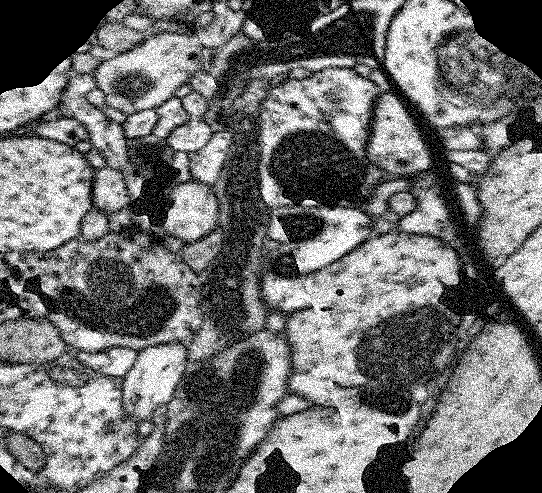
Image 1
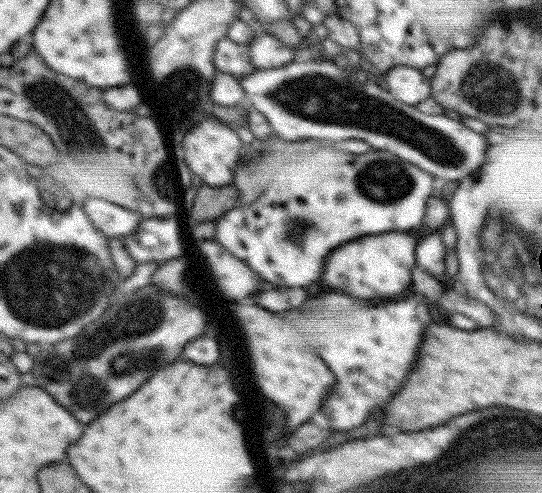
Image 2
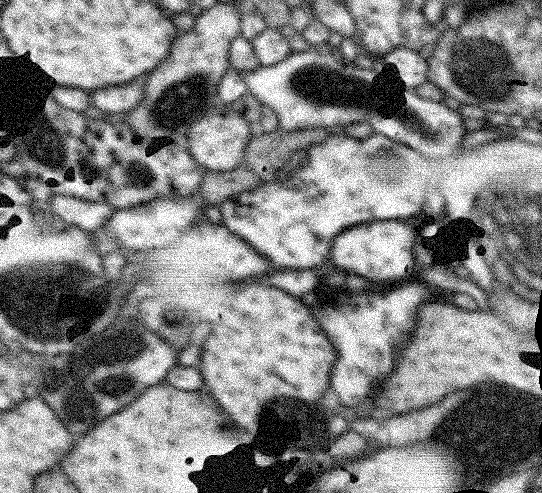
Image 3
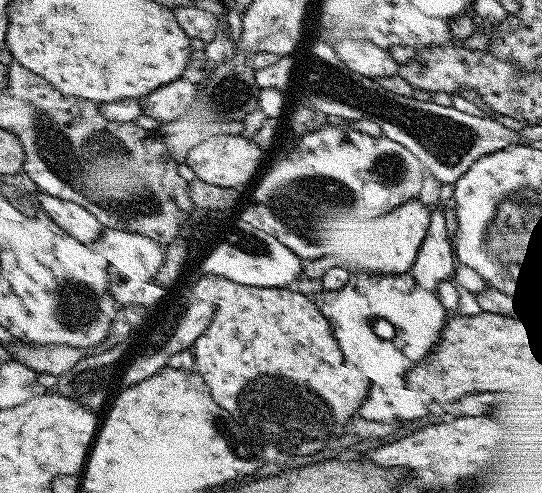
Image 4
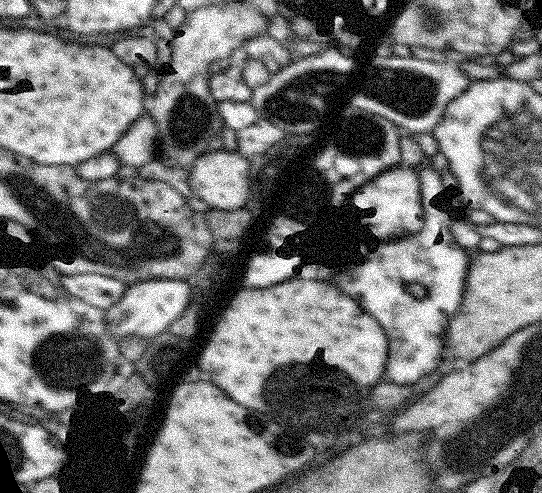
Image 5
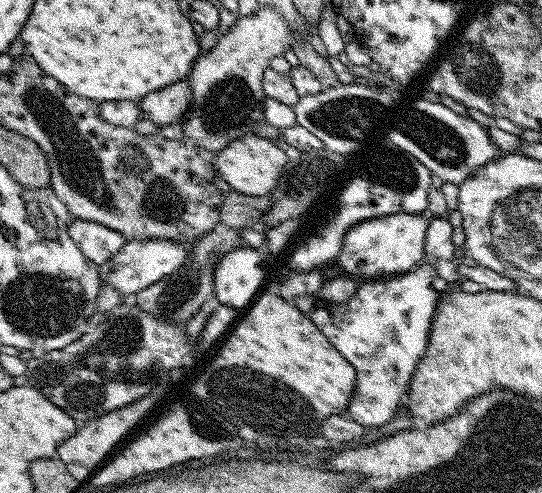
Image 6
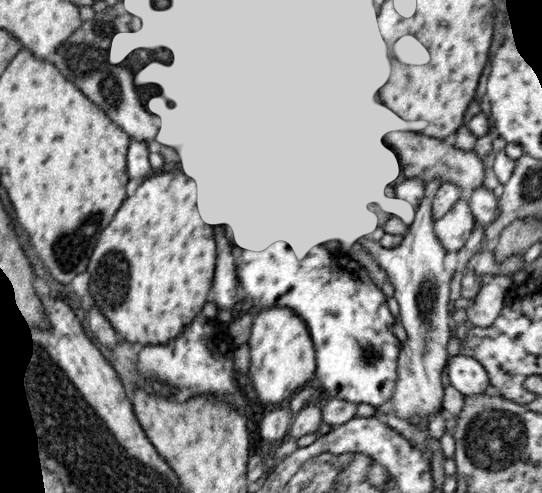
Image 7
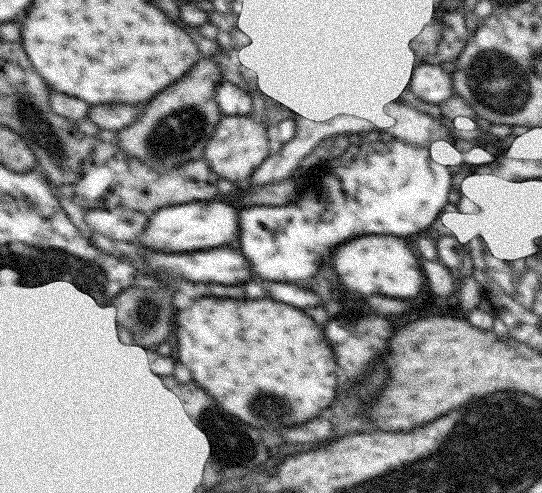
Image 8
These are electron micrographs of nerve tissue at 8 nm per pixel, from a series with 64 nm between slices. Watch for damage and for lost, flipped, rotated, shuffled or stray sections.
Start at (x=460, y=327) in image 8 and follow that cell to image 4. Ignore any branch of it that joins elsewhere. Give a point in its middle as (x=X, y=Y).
(x=494, y=354)

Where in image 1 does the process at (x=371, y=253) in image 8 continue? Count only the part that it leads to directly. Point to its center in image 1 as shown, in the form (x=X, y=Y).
(x=411, y=138)

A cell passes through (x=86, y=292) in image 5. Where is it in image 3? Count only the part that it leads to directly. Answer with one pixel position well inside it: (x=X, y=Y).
(x=91, y=217)

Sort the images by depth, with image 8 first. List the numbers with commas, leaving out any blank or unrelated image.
8, 7, 3, 2, 6, 5, 4, 1

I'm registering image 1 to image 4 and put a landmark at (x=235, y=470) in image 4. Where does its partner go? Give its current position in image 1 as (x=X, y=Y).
(x=404, y=426)

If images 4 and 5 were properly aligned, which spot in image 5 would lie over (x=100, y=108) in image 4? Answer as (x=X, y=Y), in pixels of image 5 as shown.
(x=86, y=169)

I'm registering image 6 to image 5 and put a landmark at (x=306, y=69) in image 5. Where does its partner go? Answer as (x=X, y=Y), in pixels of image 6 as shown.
(x=353, y=93)

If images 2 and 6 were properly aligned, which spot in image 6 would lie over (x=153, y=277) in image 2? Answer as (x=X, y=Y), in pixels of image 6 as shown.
(x=131, y=303)

